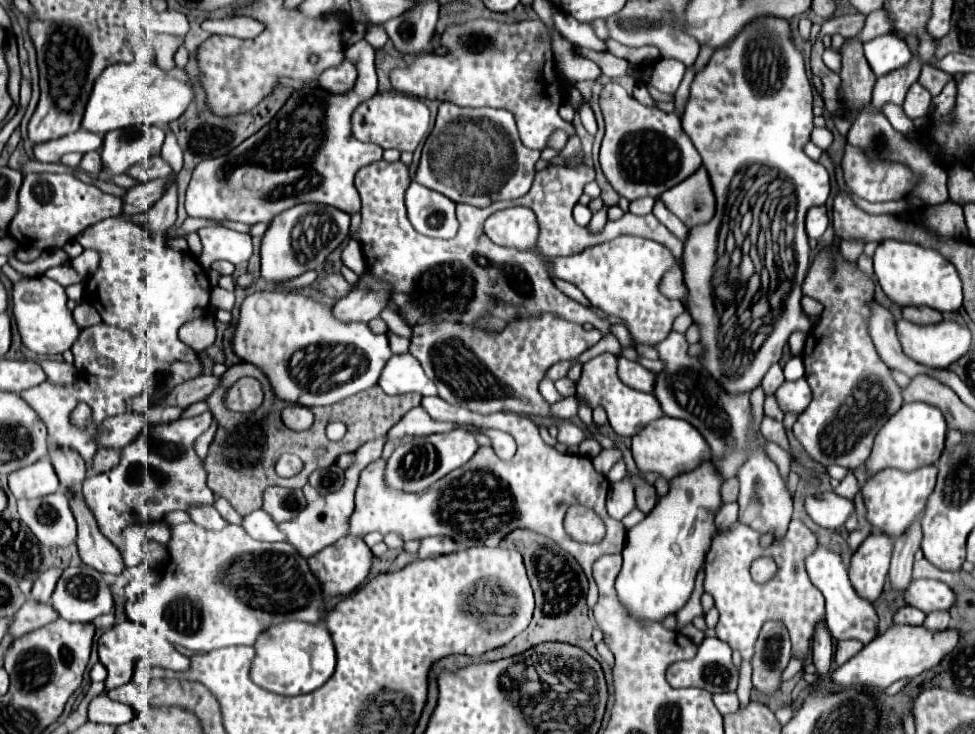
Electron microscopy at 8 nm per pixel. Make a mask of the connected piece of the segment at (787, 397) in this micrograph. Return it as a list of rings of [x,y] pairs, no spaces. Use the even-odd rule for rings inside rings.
[[[800,378],[796,382],[784,382],[776,390],[776,398],[778,398],[778,404],[784,412],[798,412],[800,414],[810,404],[812,392],[810,392],[808,382],[804,378]]]

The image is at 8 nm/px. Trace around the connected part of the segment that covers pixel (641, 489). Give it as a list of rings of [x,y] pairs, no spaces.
[[[642,482],[636,486],[636,508],[638,510],[648,514],[656,506],[656,500],[658,500],[658,496],[656,496],[654,486],[650,486],[648,482]]]

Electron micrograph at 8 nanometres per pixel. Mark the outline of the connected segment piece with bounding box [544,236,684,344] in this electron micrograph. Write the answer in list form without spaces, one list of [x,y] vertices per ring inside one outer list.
[[[618,236],[598,248],[586,248],[580,254],[544,260],[550,276],[562,278],[578,286],[584,296],[606,314],[620,316],[638,344],[656,344],[668,336],[676,316],[684,312],[680,300],[666,298],[660,292],[664,274],[676,264],[670,250],[654,240],[640,236]]]

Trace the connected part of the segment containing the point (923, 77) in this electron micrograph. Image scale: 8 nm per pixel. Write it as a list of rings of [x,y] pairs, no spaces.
[[[928,64],[922,66],[922,74],[920,74],[920,78],[918,78],[918,82],[920,82],[924,88],[928,88],[932,96],[938,96],[938,94],[942,92],[942,88],[944,88],[950,80],[954,80],[952,74],[938,72],[936,68],[930,68]]]

